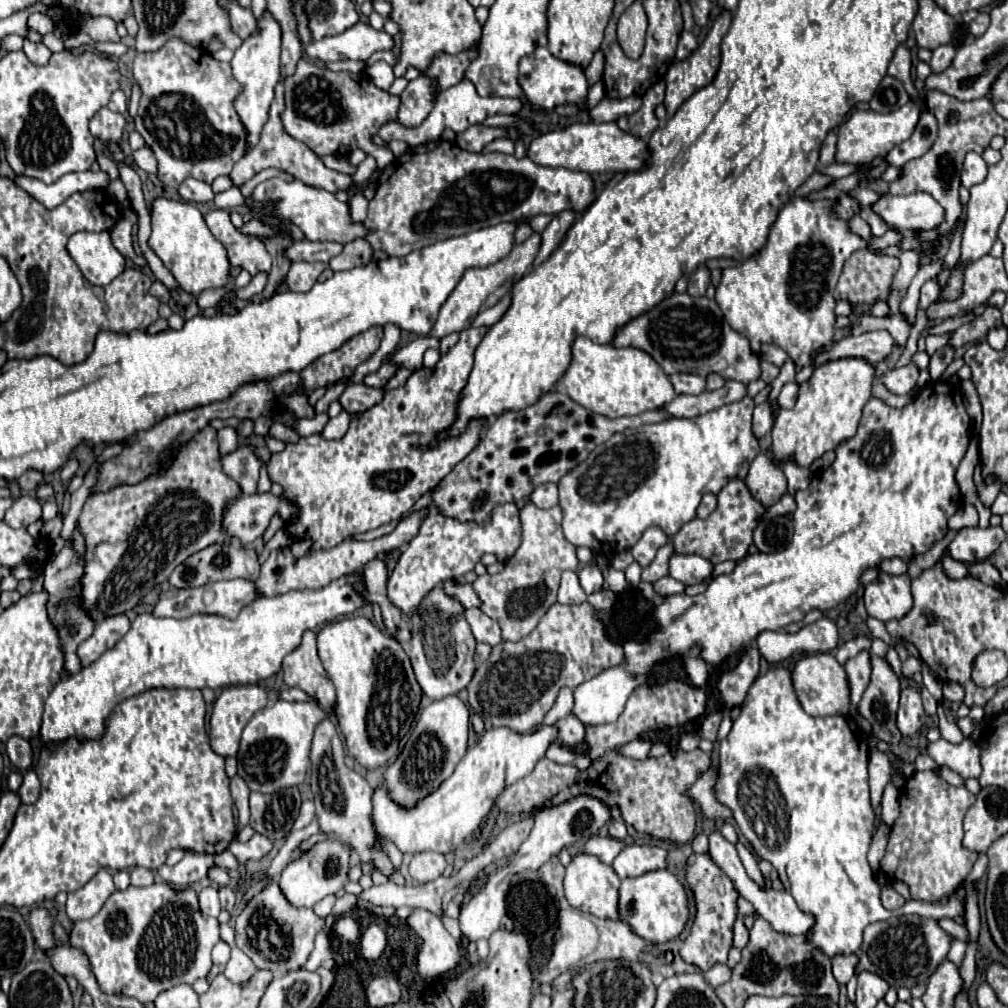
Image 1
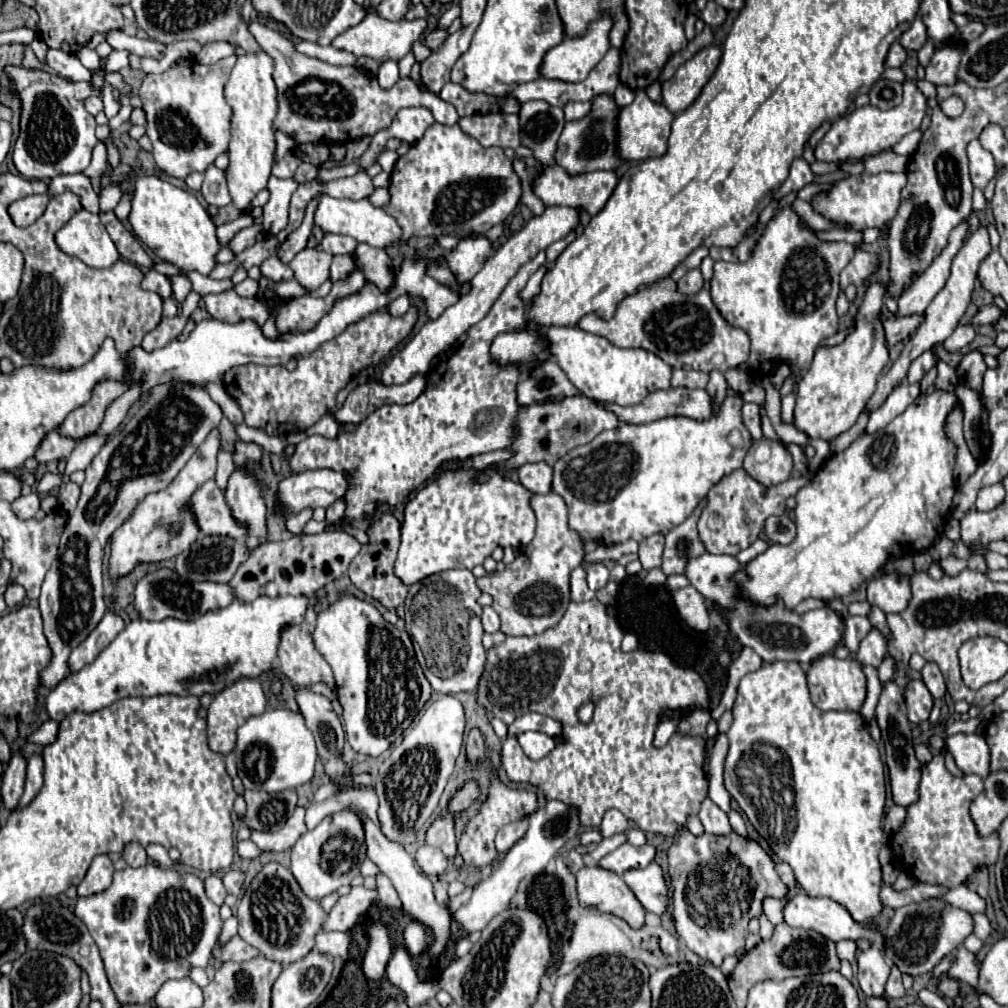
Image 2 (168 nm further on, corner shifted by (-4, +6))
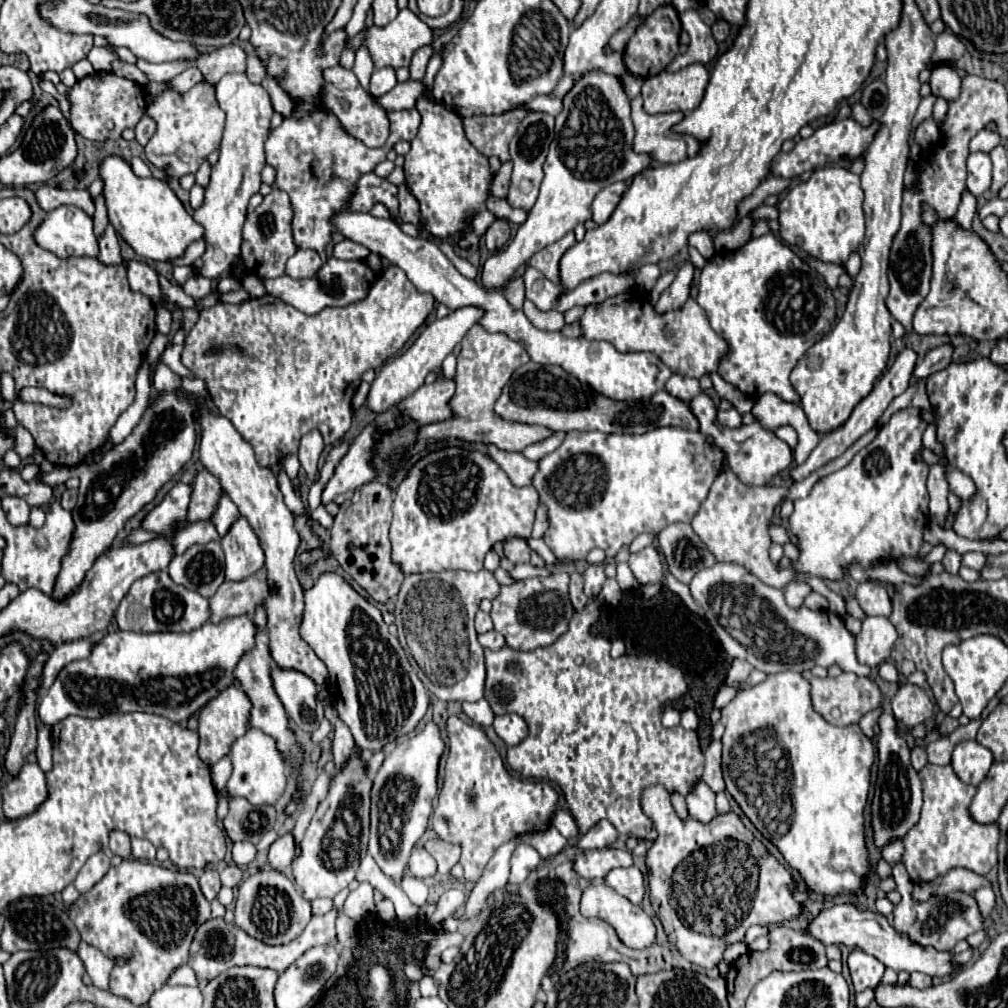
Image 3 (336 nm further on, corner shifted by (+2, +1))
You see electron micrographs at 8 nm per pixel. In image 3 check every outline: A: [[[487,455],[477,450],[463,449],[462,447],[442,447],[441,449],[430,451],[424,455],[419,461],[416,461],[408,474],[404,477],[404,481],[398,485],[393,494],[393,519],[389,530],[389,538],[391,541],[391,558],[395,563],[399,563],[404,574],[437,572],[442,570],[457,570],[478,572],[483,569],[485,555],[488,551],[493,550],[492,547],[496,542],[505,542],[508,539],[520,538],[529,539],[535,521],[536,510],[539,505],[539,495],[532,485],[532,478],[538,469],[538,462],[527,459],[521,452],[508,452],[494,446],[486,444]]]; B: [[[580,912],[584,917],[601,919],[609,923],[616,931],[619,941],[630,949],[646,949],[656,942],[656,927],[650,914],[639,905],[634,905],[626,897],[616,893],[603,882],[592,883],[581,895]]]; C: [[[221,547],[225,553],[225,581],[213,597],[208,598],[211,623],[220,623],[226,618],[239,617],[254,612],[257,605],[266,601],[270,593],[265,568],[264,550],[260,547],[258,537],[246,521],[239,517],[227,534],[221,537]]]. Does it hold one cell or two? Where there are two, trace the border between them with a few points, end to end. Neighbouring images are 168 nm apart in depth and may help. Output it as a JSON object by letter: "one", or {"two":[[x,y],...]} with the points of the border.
{"A":{"two":[[487,453],[515,485],[531,484]]},"B":"one","C":{"two":[[264,568],[260,568],[242,580],[225,580]]}}

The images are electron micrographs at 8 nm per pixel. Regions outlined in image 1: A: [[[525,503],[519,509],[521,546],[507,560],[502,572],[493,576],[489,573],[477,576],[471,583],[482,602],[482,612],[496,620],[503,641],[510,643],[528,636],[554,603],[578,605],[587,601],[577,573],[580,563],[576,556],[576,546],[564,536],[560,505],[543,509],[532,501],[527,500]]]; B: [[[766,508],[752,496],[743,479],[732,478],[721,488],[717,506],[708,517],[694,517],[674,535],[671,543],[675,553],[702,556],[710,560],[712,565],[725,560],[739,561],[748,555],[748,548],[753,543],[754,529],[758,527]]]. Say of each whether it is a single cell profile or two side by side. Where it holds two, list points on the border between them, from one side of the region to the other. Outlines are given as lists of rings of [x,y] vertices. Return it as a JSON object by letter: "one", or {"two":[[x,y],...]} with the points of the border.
{"A":{"two":[[576,571],[567,569],[560,576],[556,593],[557,602]]},"B":"one"}

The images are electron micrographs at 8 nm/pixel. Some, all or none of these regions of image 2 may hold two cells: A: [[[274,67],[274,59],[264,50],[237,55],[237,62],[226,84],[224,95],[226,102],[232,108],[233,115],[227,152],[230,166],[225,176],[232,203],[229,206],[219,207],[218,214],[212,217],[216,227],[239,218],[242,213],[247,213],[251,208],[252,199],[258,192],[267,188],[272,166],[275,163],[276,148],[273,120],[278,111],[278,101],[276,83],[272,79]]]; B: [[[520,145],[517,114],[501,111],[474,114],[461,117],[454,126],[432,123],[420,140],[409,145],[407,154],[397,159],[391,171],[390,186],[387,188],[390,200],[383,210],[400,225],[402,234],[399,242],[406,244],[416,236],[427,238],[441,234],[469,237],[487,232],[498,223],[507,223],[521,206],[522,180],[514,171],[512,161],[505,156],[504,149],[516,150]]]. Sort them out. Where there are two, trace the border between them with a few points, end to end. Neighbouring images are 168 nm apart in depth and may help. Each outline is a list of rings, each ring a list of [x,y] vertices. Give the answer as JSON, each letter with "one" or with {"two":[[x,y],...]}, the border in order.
{"A":"one","B":{"two":[[459,124],[463,131],[474,137],[482,145],[498,146],[503,149]]}}

